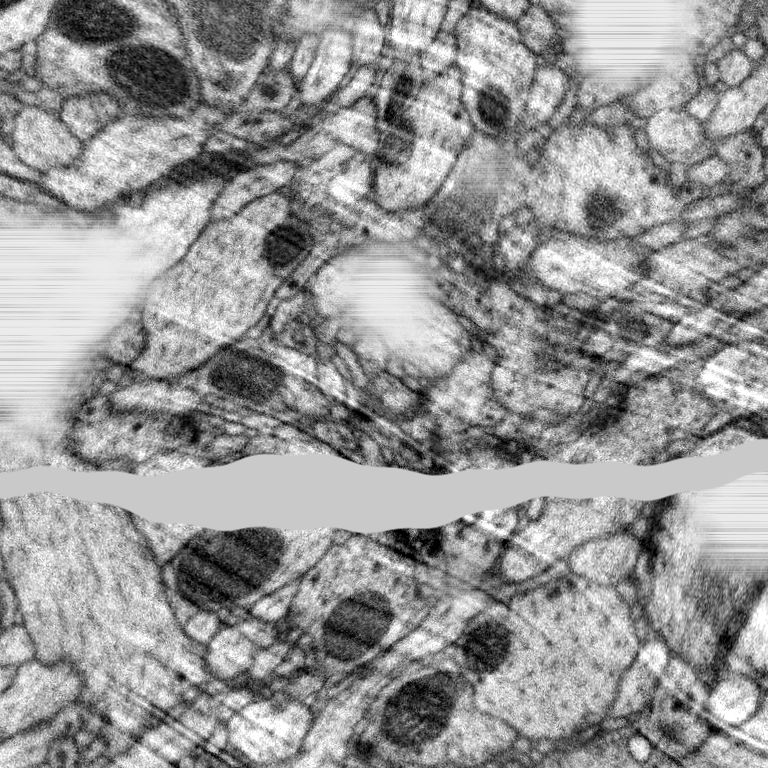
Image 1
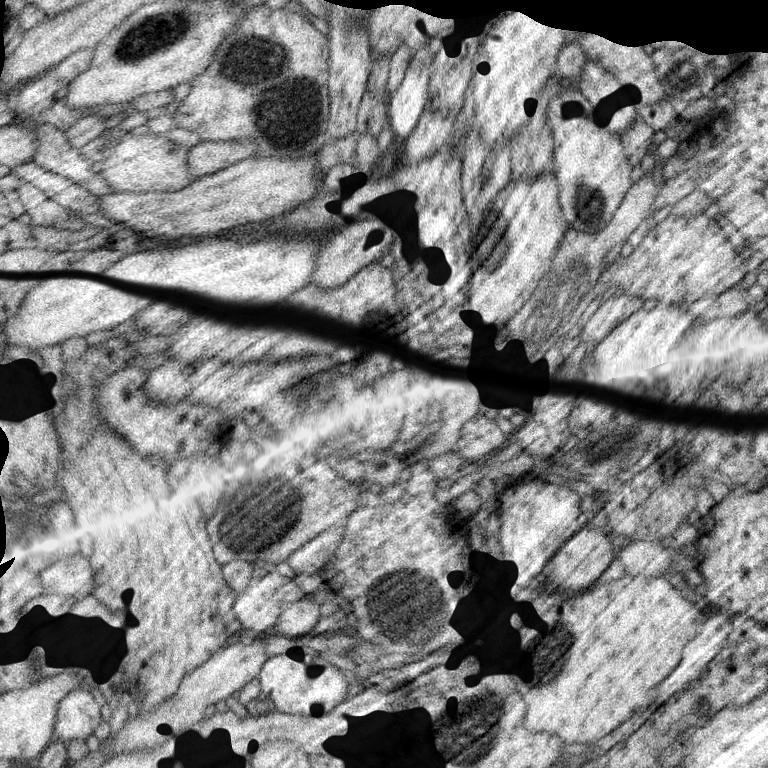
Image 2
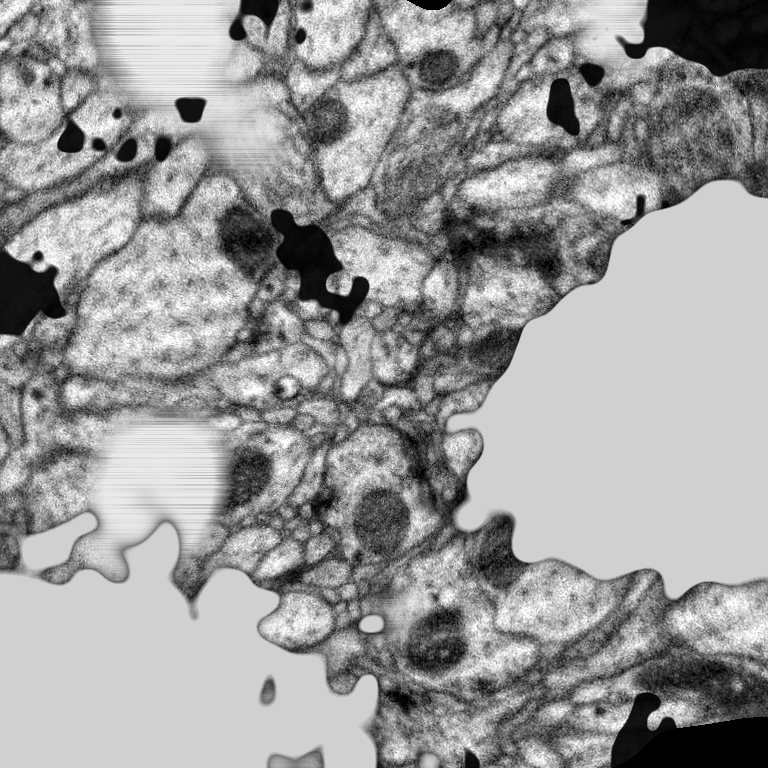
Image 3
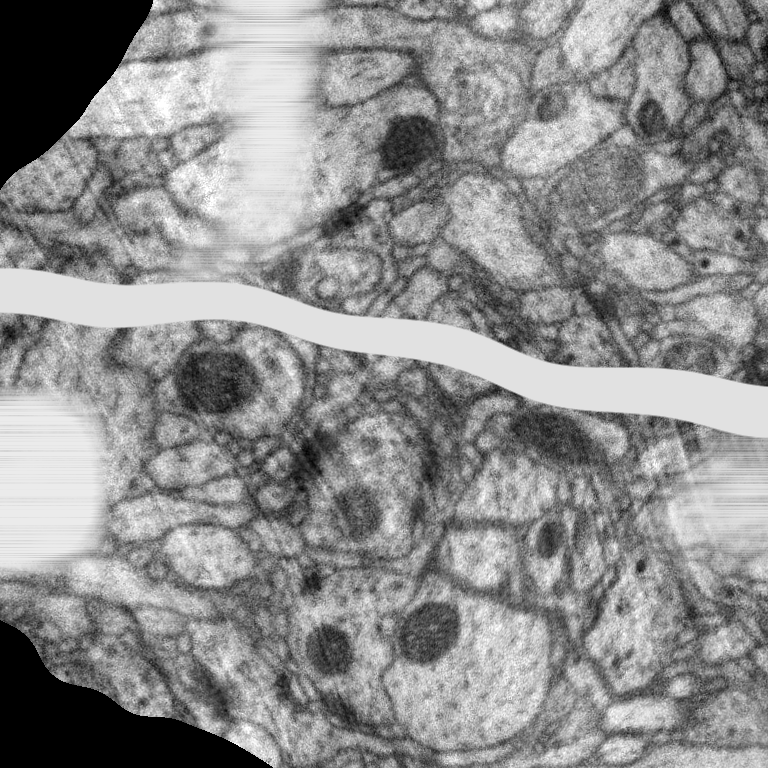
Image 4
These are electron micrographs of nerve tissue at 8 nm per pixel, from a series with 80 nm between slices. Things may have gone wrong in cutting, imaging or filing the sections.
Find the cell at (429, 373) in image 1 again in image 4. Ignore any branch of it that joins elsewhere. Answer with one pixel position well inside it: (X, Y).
(487, 228)

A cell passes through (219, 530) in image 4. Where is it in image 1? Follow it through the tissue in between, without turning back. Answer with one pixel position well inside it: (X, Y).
(265, 732)

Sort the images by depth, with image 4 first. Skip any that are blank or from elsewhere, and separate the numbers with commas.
4, 3, 2, 1

